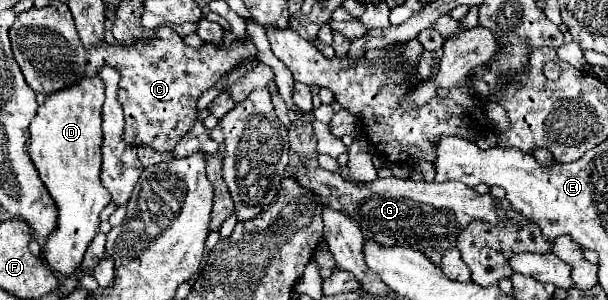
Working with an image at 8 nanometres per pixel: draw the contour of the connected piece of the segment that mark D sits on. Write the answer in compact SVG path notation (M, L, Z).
M98 75L84 77L66 89L46 95L46 101L38 107L38 113L36 113L34 121L30 123L30 147L28 147L30 159L36 165L40 179L44 181L48 193L52 195L52 199L58 205L58 225L44 245L44 259L54 271L58 271L62 275L72 275L74 269L80 265L84 251L88 249L94 235L98 233L98 223L100 223L98 217L100 217L102 209L110 203L110 193L100 183L100 137L102 137L100 113L102 113L102 105L104 105L104 81Z

